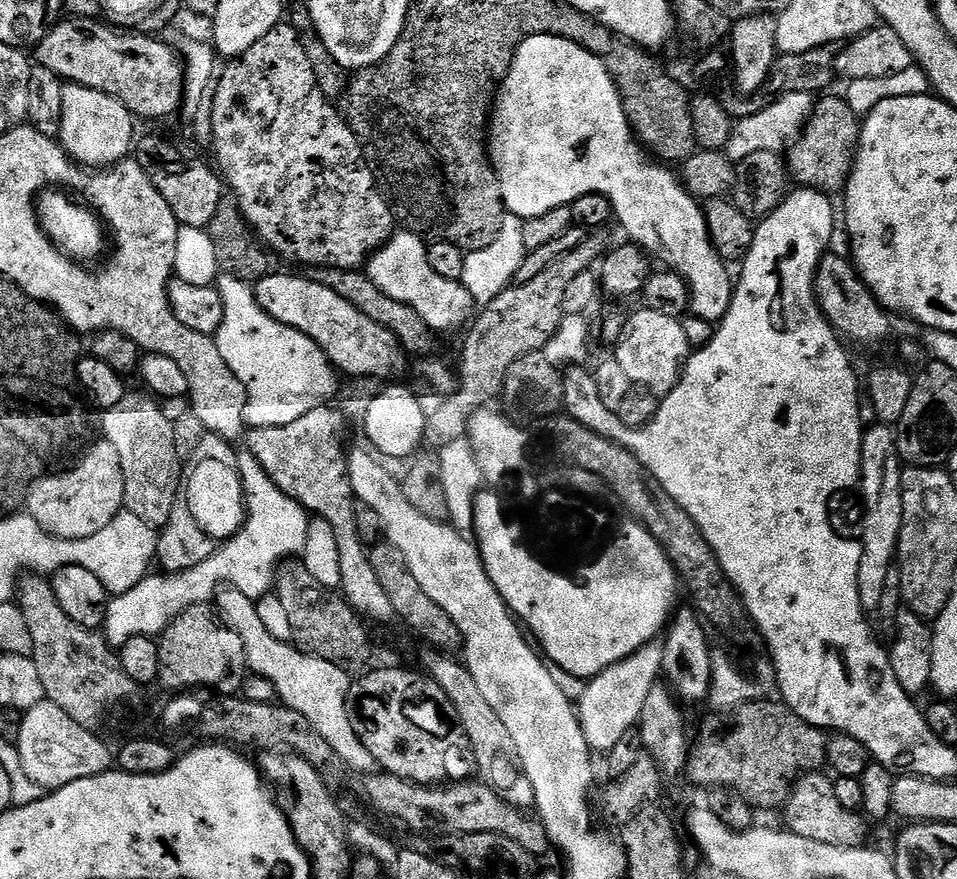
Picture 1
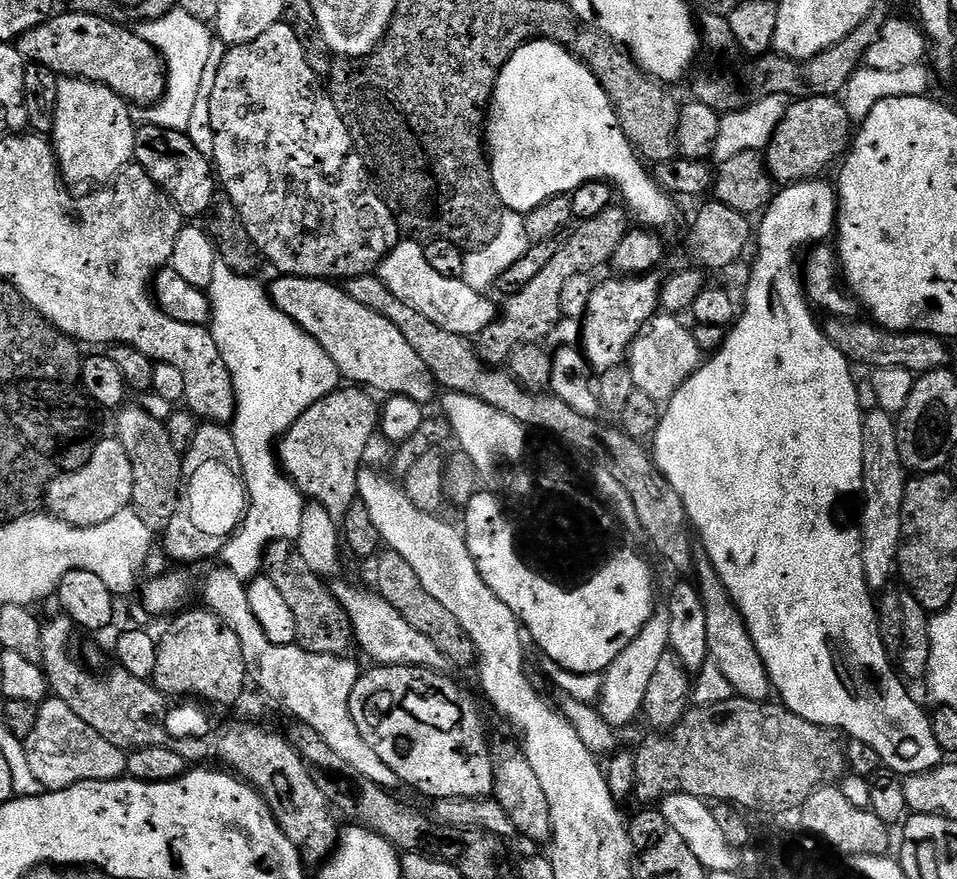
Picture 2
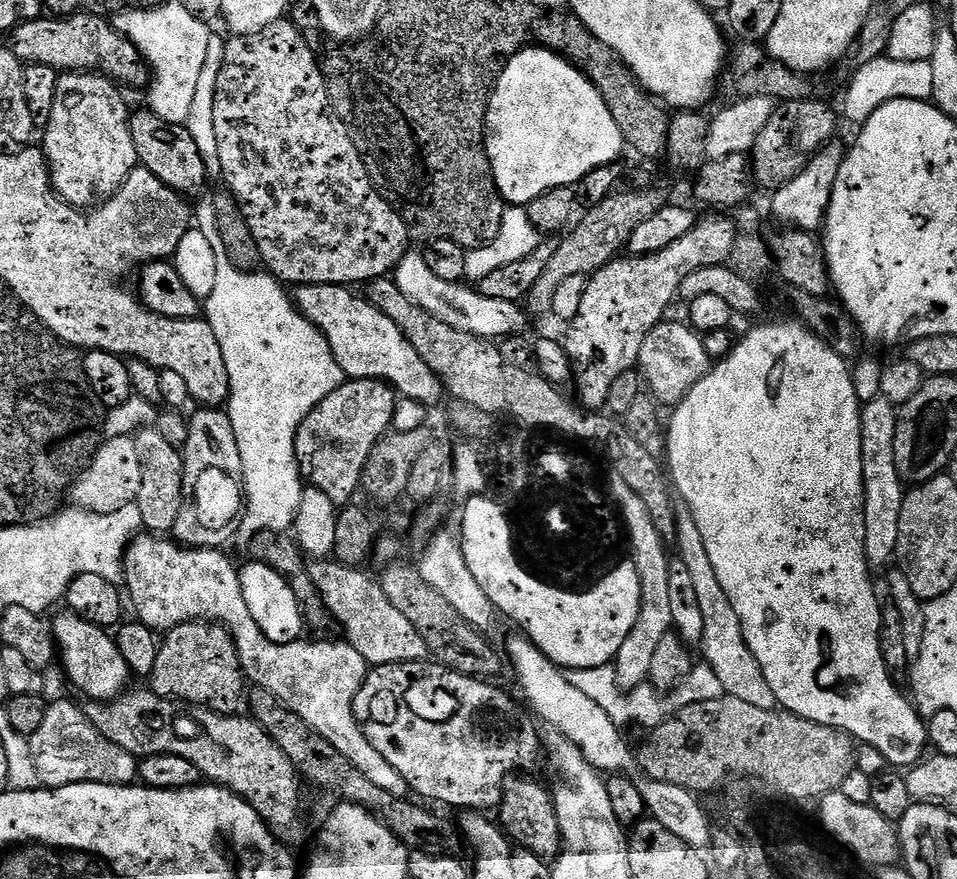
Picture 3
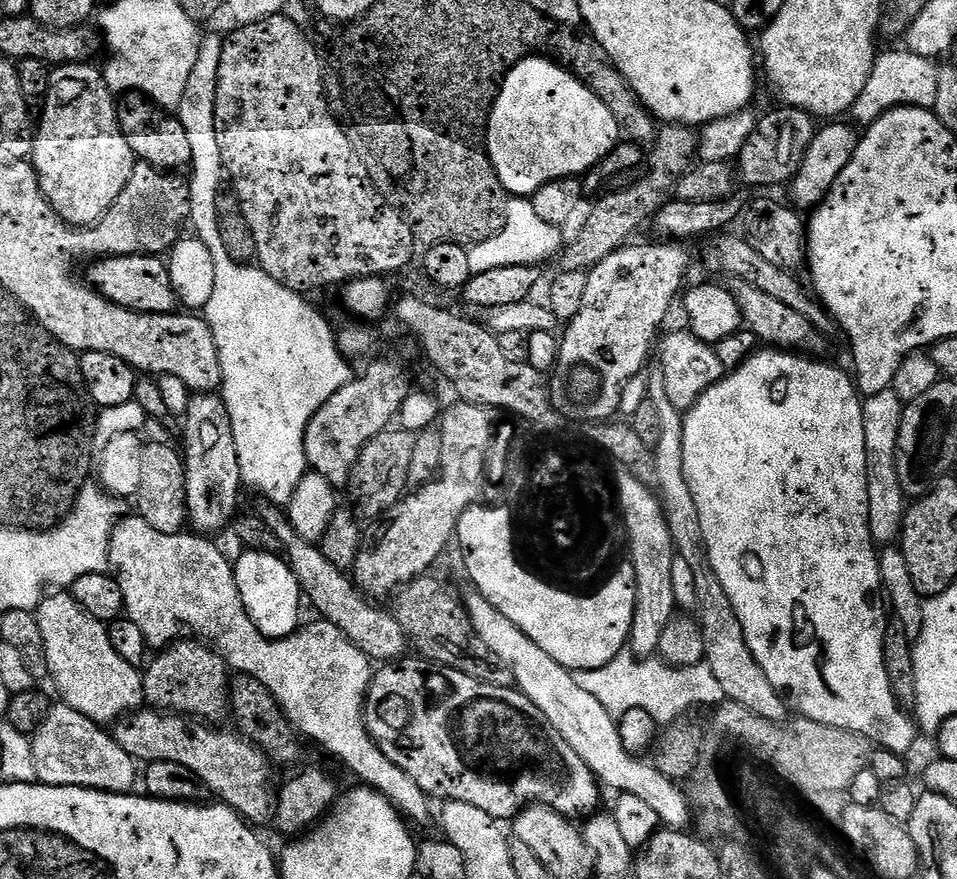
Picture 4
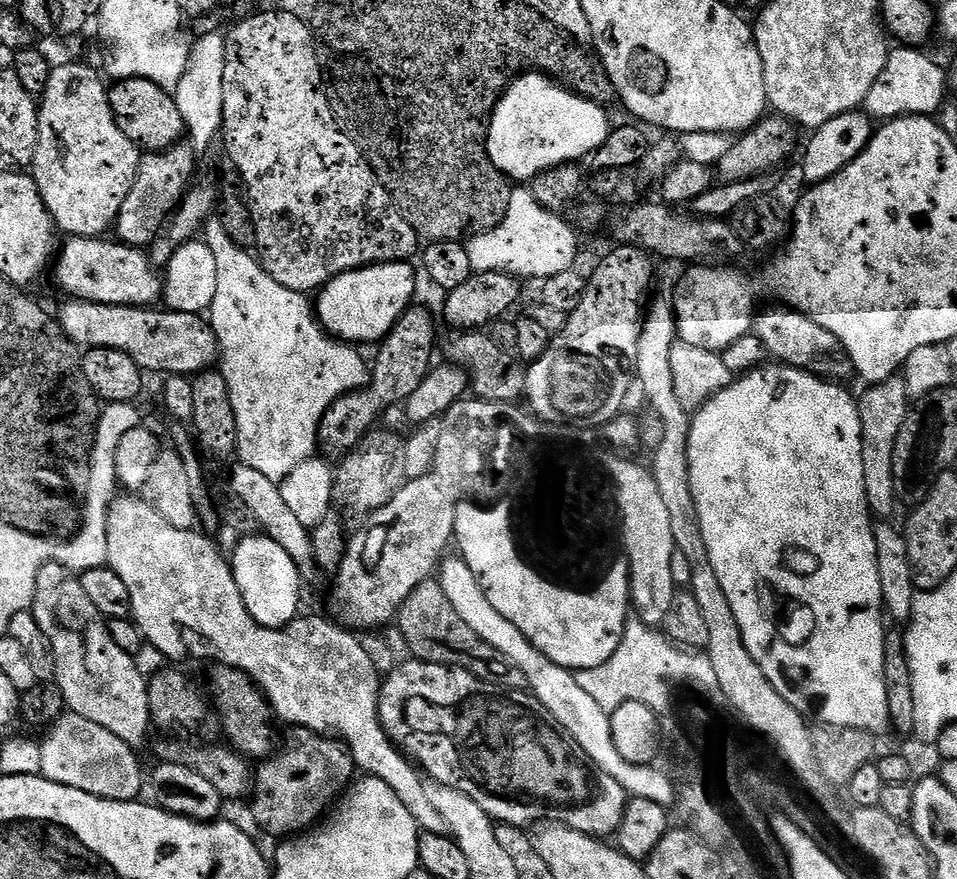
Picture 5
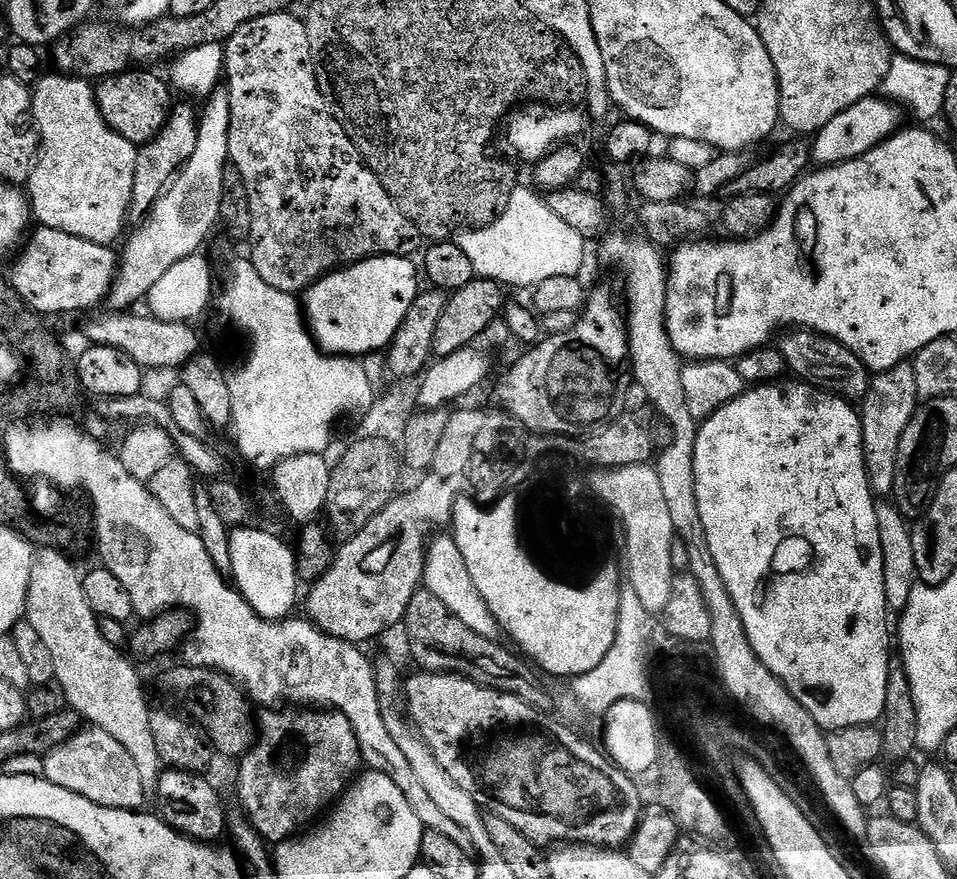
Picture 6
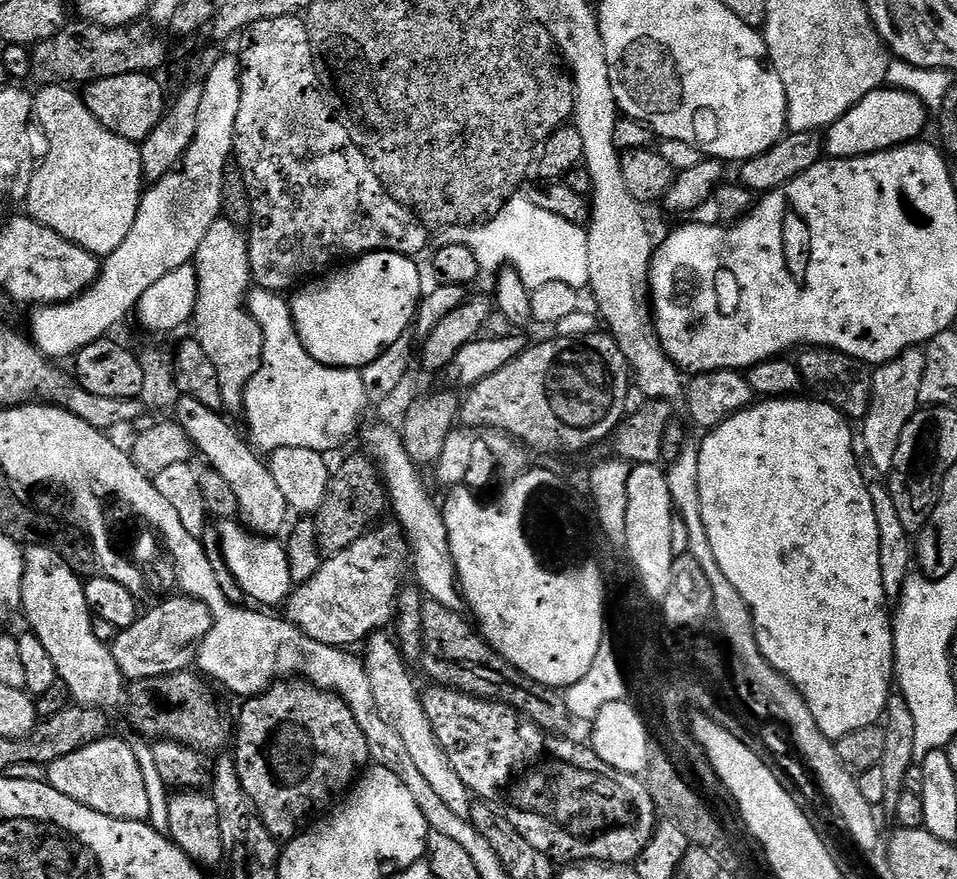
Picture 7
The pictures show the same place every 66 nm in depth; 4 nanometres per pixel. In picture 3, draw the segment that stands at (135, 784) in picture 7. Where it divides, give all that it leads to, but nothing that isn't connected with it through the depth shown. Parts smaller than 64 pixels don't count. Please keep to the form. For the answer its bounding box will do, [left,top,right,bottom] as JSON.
[28,700,138,788]

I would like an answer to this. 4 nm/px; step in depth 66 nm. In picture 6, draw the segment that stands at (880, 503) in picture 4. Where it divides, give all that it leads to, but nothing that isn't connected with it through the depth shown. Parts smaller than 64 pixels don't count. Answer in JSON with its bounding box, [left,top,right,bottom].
[858,363,920,498]

